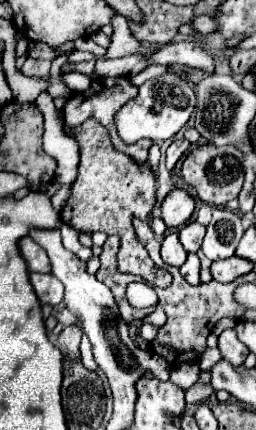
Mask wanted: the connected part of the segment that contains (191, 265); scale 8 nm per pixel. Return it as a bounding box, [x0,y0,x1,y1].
[180,254,200,284]

